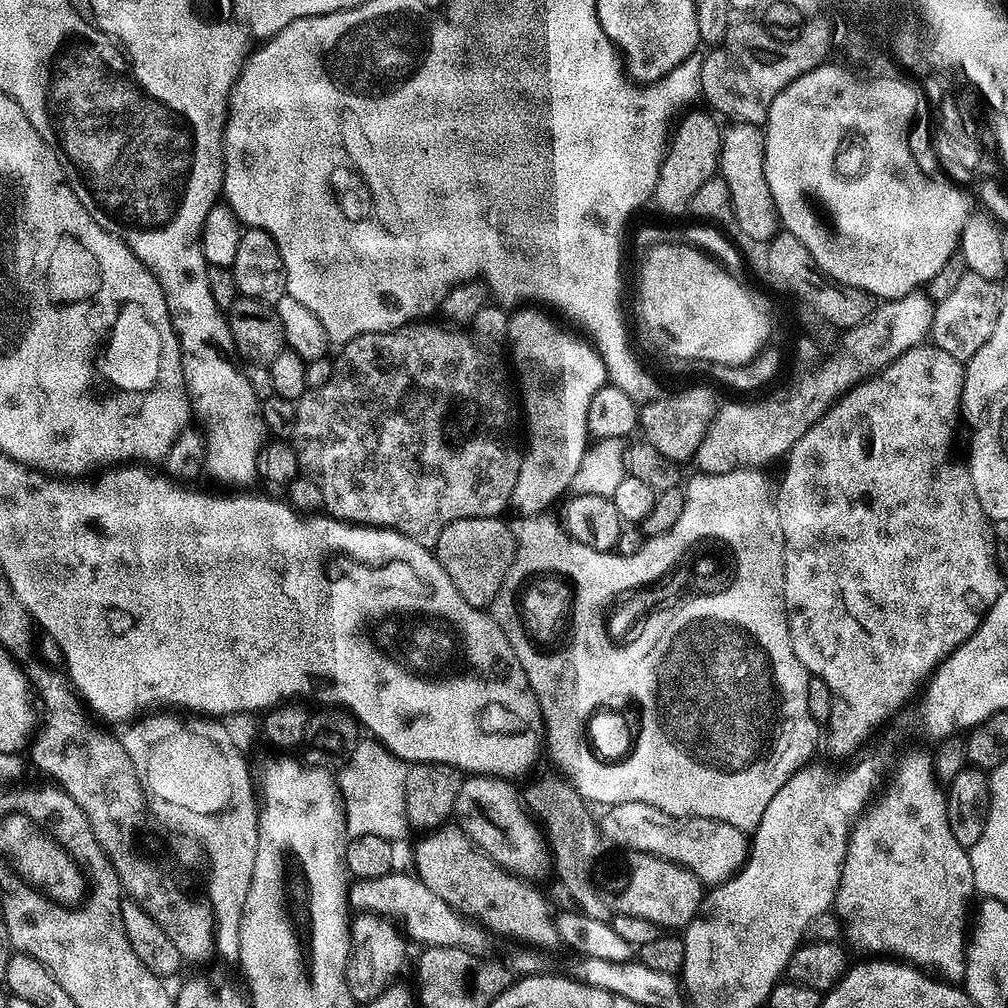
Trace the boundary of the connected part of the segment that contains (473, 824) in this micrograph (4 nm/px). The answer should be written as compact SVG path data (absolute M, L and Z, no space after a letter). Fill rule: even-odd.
M469 775L462 782L462 790L458 790L454 816L476 847L481 848L495 864L514 876L536 882L539 876L547 872L549 875L552 857L533 817L518 795L518 788L516 792L512 784L515 783L498 776Z

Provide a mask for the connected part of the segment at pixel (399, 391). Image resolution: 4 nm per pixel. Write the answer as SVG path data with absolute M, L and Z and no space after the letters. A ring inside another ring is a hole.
M413 322L397 328L394 332L362 334L339 349L340 357L335 357L330 378L320 388L304 393L296 405L296 426L290 441L296 450L303 475L318 482L322 490L323 511L327 515L370 528L387 528L400 532L406 538L418 542L423 548L435 549L438 534L450 526L450 522L462 518L503 517L504 511L512 504L514 486L522 466L522 408L518 403L518 392L514 387L514 376L510 364L496 352L487 352L485 345L475 335L459 327L432 322Z

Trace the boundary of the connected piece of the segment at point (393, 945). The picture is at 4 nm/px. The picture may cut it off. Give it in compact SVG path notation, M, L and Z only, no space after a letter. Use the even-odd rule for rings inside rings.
M360 914L351 921L350 927L352 955L348 957L348 989L357 1005L368 1006L397 983L396 975L404 968L404 955L407 954L409 945L405 937L384 918Z

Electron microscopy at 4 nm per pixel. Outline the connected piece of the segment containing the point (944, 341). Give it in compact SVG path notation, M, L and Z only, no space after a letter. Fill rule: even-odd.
M967 271L950 296L935 305L930 333L933 345L942 351L958 354L967 362L991 338L999 316L1002 299L999 298L999 283Z

